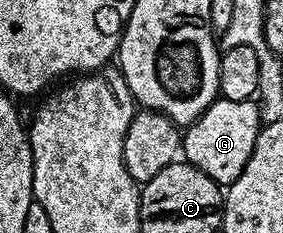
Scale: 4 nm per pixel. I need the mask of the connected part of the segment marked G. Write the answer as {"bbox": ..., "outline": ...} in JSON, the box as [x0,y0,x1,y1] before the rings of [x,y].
{"bbox":[183,99,263,185],"outline":[[[214,99],[212,105],[201,116],[184,128],[183,155],[192,167],[198,167],[207,177],[222,185],[234,183],[243,173],[255,141],[263,126],[260,106],[253,99],[247,101],[227,101]]]}

